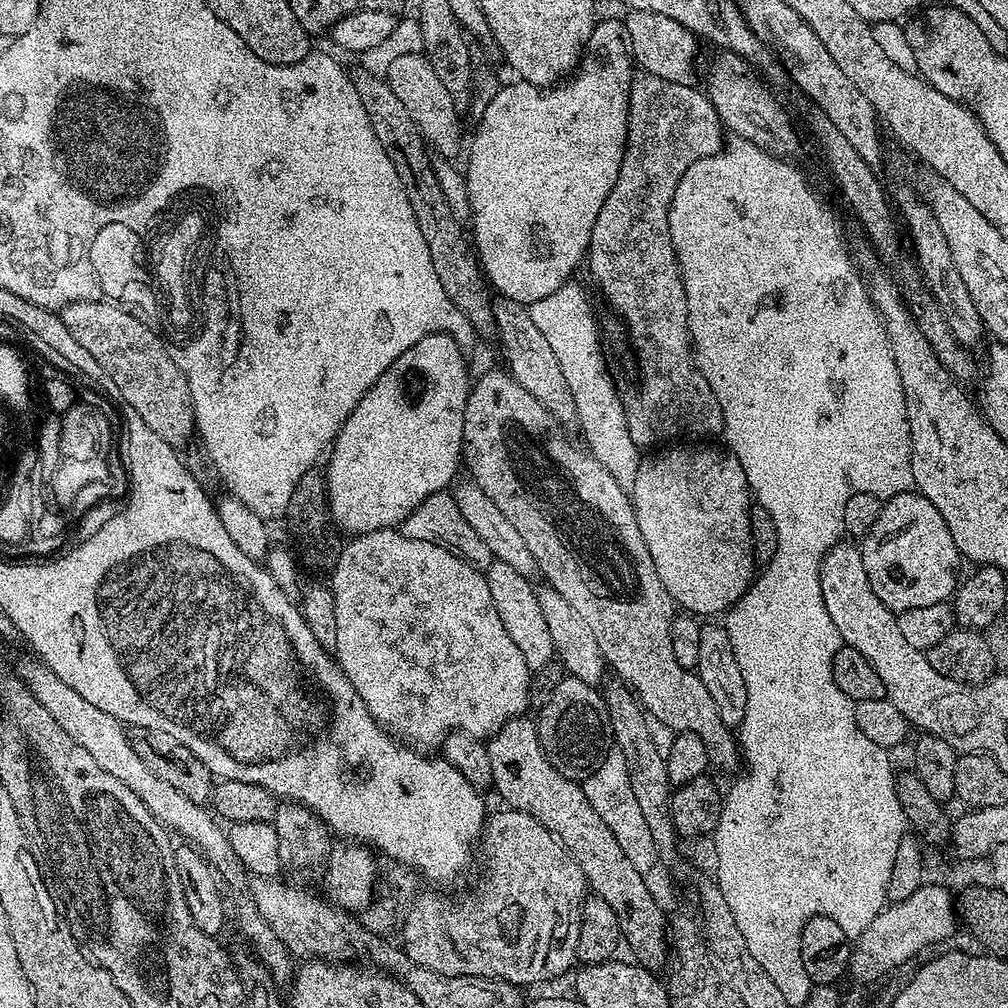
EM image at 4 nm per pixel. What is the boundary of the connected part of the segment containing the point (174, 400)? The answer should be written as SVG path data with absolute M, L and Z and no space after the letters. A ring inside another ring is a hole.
M89 298L68 304L59 313L66 330L74 337L74 342L78 342L78 346L82 346L90 354L94 354L94 362L98 362L98 366L106 370L112 384L118 386L118 394L122 394L122 398L126 398L126 402L134 406L134 410L138 410L142 422L146 422L146 426L150 426L150 430L154 430L158 438L166 438L166 442L174 446L181 446L180 444L186 443L191 436L193 439L196 419L192 409L190 386L182 370L178 370L174 358L170 358L168 345L153 328L147 328L144 322L127 308L104 298L95 299Z

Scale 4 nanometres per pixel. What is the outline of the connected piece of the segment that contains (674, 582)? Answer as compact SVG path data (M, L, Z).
M684 442L679 446L668 446L657 456L648 456L645 460L641 459L636 465L636 481L630 489L632 505L638 518L638 530L642 530L642 538L646 538L646 550L650 550L650 558L654 558L654 570L658 570L658 578L662 578L662 586L670 594L673 605L680 604L685 613L695 614L700 618L716 618L721 614L727 613L733 604L737 604L742 598L742 594L748 590L749 584L754 580L754 557L752 554L752 539L750 538L750 493L748 491L748 472L742 470L740 457L720 448L695 448L695 443Z

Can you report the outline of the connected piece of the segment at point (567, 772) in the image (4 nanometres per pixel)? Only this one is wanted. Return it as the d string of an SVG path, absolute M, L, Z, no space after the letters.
M565 675L564 680L558 682L558 690L554 690L544 707L539 709L538 716L540 720L535 721L535 726L540 745L558 774L583 782L598 770L610 747L612 731L603 695L595 687L572 675Z

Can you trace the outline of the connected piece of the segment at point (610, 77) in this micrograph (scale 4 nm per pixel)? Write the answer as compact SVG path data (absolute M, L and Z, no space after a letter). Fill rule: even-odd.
M623 19L604 20L597 23L595 30L590 34L588 47L574 71L563 82L547 88L538 88L535 84L515 82L505 83L494 94L494 102L486 106L486 110L478 117L480 124L476 133L472 136L472 145L467 145L468 168L466 167L466 179L468 181L468 210L470 221L470 240L474 245L476 259L491 287L500 296L510 298L514 302L531 306L549 294L554 294L563 284L573 279L572 271L581 267L588 251L590 234L594 230L594 221L598 219L598 210L602 210L602 202L614 188L614 182L618 182L618 174L622 170L622 158L624 147L628 141L628 91L634 79L634 61L632 58L632 47L630 46L630 33L626 31Z

